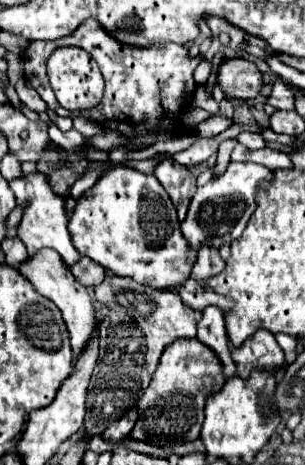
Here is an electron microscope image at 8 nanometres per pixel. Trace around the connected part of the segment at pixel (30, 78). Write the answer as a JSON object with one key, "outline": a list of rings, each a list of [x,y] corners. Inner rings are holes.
{"outline":[[[31,41],[23,53],[23,61],[25,61],[25,81],[41,95],[41,99],[47,103],[49,109],[53,109],[57,115],[63,115],[63,117],[75,117],[79,113],[71,113],[67,109],[63,109],[57,101],[55,101],[55,95],[49,87],[49,79],[47,79],[47,73],[45,73],[45,61],[49,59],[51,51],[55,47],[63,45],[63,41]]]}

